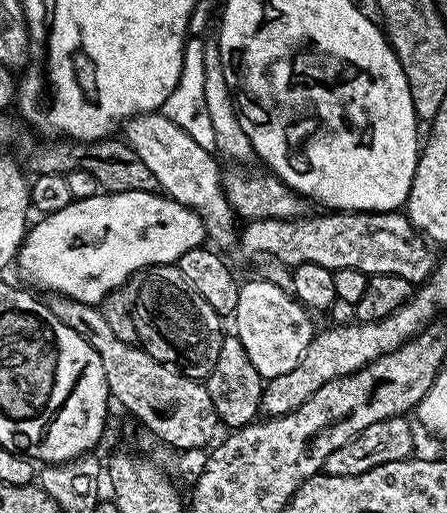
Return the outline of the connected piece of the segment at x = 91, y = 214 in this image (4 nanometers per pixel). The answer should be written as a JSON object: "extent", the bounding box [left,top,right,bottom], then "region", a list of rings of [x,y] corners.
{"extent":[23,188,207,306],"region":[[[148,188],[126,193],[99,191],[94,197],[82,201],[73,200],[67,207],[63,207],[63,211],[42,216],[41,222],[28,230],[23,253],[33,260],[33,265],[37,268],[38,275],[45,280],[46,287],[53,289],[49,291],[62,297],[70,297],[79,303],[100,306],[110,292],[128,282],[132,273],[140,274],[150,267],[174,264],[183,255],[187,255],[187,251],[202,248],[204,241],[201,240],[207,233],[207,227],[202,223],[199,214],[168,195],[149,192]]]}

